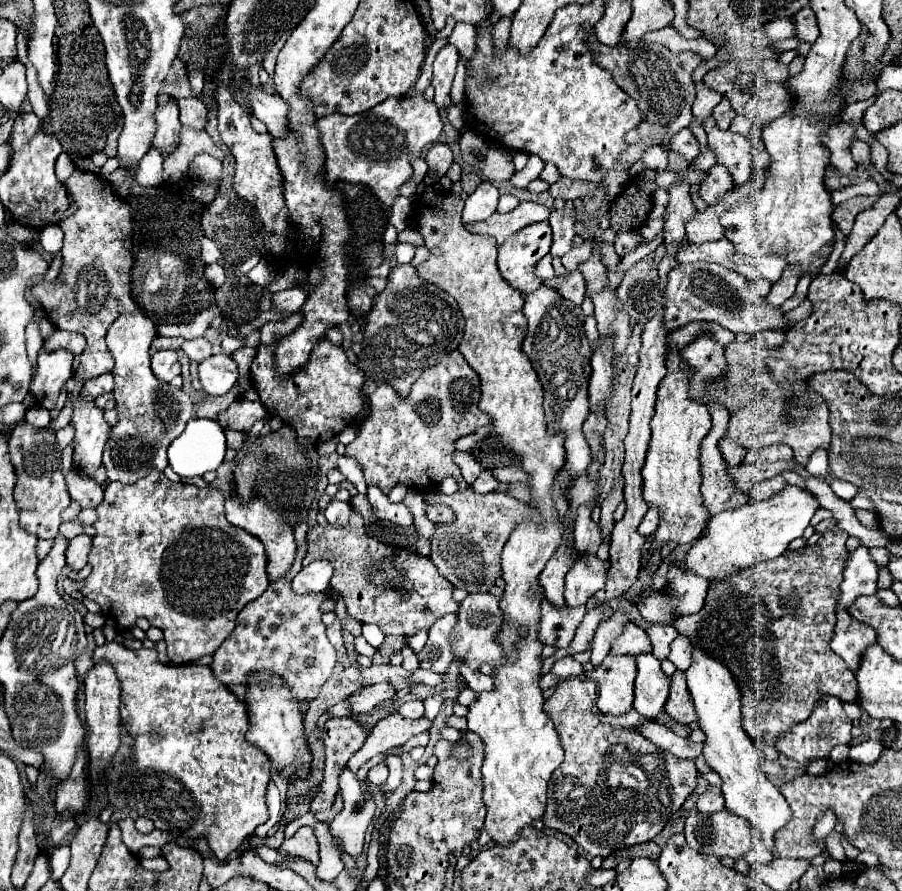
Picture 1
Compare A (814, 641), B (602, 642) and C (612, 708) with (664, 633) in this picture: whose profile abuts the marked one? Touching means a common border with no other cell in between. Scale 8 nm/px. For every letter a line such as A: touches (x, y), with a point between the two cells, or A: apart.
A: touches (675, 628)
B: apart
C: apart

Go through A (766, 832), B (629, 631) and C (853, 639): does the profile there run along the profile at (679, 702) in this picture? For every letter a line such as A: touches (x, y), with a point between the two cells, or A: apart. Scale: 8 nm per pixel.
A: touches (690, 698)
B: apart
C: apart

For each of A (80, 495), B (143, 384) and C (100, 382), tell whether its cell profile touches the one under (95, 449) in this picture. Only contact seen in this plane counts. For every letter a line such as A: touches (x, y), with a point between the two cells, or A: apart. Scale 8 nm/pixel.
A: touches (81, 474)
B: touches (105, 445)
C: touches (87, 396)

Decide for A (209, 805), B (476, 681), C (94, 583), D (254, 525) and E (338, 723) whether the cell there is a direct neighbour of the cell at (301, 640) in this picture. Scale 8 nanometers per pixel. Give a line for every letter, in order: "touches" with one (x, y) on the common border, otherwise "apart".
A: touches (217, 677)
B: apart
C: touches (238, 614)
D: touches (277, 580)
E: apart

